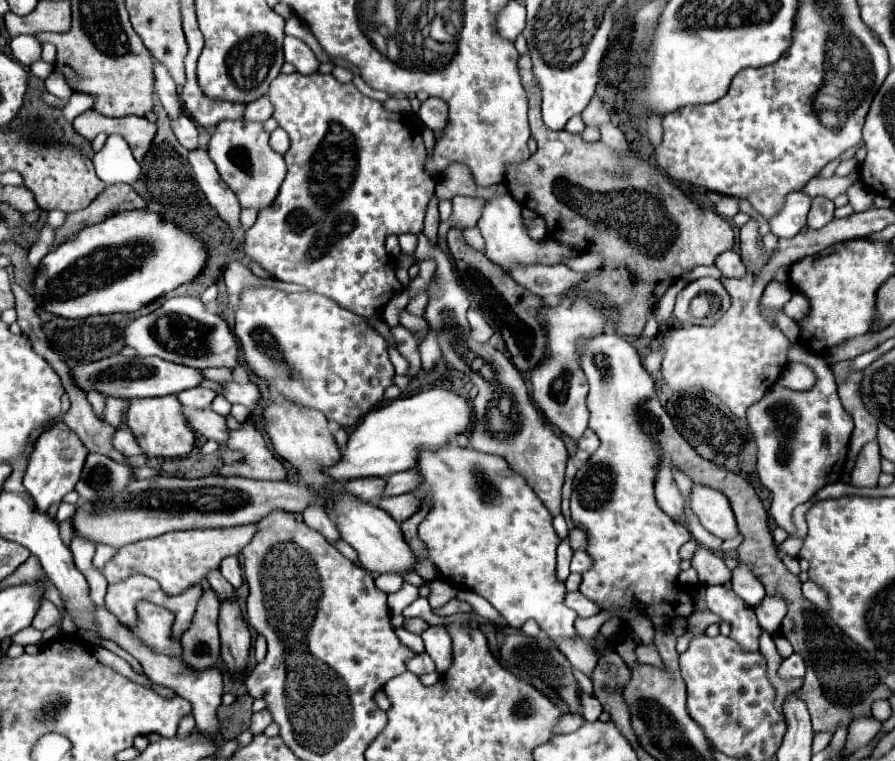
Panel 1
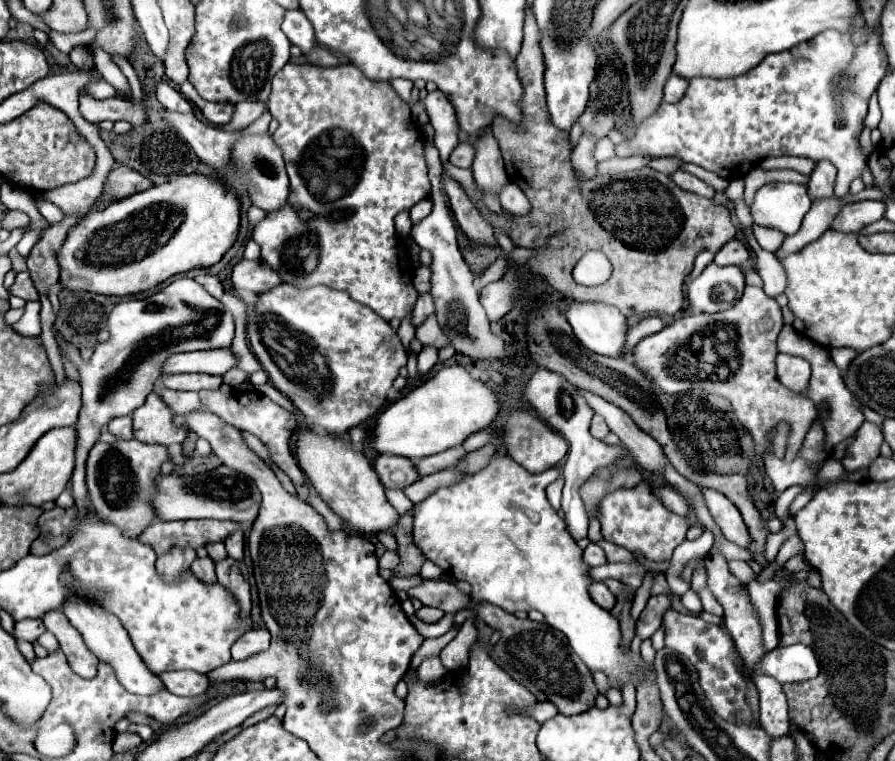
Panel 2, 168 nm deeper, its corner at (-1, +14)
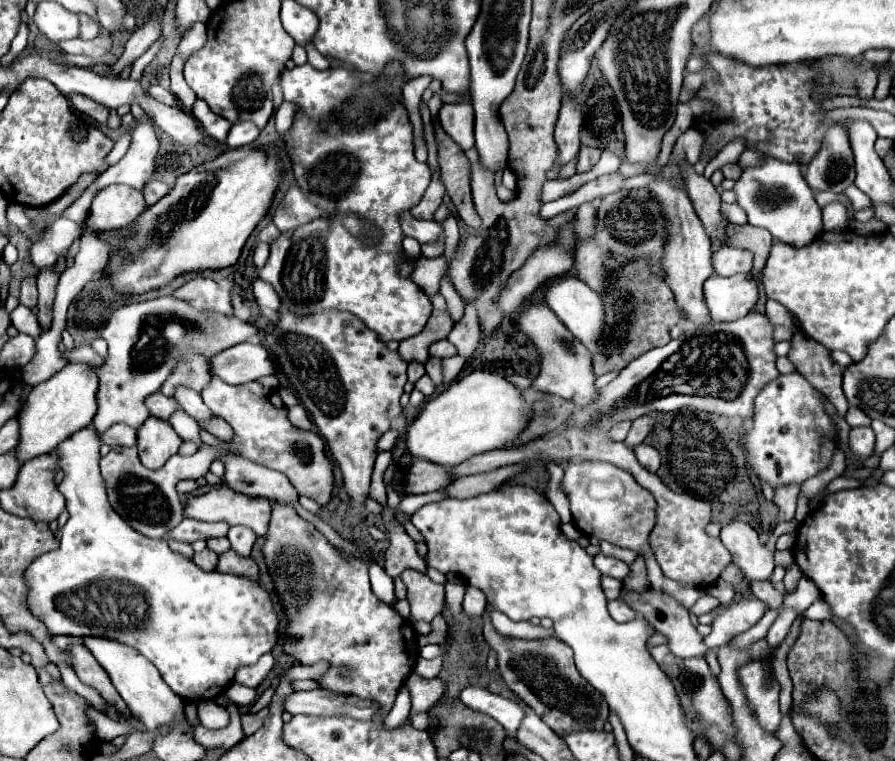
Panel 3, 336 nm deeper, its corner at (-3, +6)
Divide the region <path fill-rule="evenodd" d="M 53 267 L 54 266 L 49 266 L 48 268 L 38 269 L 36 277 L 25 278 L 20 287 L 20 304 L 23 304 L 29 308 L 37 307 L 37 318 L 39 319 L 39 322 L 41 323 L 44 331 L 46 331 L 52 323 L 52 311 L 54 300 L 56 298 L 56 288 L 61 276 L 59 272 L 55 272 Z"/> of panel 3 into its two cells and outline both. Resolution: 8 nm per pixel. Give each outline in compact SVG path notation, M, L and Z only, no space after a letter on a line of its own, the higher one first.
M54 266L38 269L36 286L38 289L37 318L46 331L52 323L52 311L56 298L56 288L61 274L55 272Z
M27 277L21 283L21 293L19 296L20 304L29 308L35 308L38 303L38 289L36 286L36 277Z

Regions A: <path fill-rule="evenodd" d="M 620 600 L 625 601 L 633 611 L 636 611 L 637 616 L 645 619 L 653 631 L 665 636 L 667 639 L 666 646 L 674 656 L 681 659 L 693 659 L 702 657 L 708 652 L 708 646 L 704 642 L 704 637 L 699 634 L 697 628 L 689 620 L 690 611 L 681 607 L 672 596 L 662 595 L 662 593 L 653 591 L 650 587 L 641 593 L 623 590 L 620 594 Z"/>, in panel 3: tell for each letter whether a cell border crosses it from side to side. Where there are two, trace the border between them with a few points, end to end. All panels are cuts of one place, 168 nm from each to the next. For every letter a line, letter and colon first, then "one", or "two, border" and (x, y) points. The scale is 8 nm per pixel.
A: one

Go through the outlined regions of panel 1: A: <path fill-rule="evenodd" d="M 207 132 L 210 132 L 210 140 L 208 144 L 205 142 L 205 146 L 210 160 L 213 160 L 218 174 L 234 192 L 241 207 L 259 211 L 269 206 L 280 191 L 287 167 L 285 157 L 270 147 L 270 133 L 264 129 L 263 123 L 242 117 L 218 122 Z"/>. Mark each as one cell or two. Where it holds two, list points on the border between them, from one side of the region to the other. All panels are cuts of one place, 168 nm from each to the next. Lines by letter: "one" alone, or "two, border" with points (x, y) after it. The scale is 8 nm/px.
A: one

